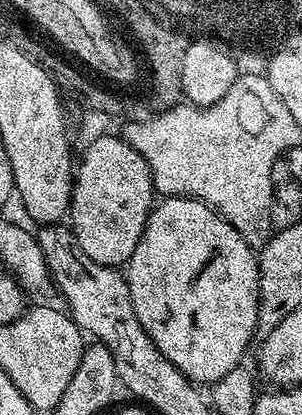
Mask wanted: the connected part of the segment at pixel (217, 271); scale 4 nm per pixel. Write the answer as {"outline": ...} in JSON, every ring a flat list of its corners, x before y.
{"outline":[[188,197,162,198,150,211,149,222,145,224,143,237,139,241,139,245,135,245,135,253,131,253,128,264,123,271,125,283,129,286,129,292,131,293,135,317,139,317,143,329,149,334,151,341,159,349,159,353,163,353,163,357,167,357,167,361,171,361,171,365,175,365,175,369,182,371,188,379,192,379,194,384,197,385,217,383,221,378,226,377,227,373,234,370,240,357,250,350,253,343,253,333,257,330,257,310,260,307,258,252,249,248,248,241,232,225,234,226,226,216,218,215,212,207,199,202,198,199]]}

